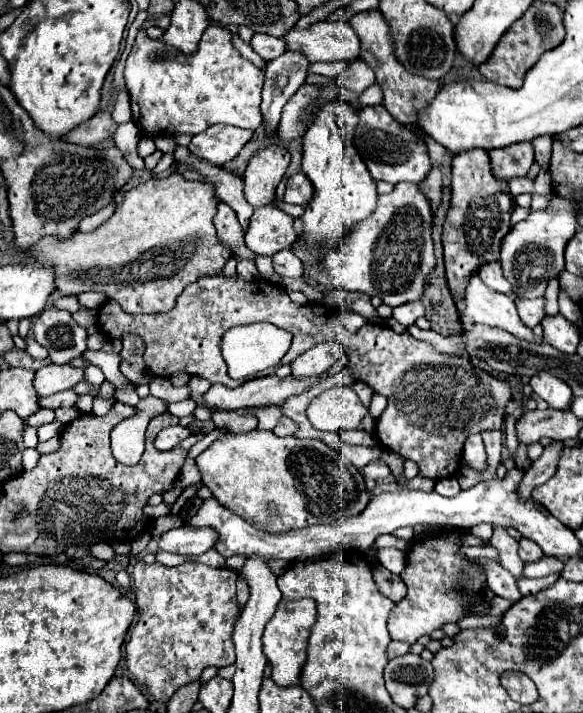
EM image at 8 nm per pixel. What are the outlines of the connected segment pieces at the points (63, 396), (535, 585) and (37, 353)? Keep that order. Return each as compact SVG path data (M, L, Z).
M68 389L64 393L54 393L52 397L40 397L38 401L40 401L40 407L58 409L58 407L72 407L72 405L76 405L76 399L78 399L78 395L72 389Z
M559 573L548 575L548 577L542 577L542 579L526 579L526 577L524 577L524 579L518 581L518 587L520 587L522 595L536 595L536 593L548 589L559 577Z
M28 333L28 337L26 337L24 341L26 341L26 351L28 351L32 357L36 357L36 359L46 359L46 357L48 357L48 355L46 355L46 349L36 343L36 339L32 337L32 333Z

